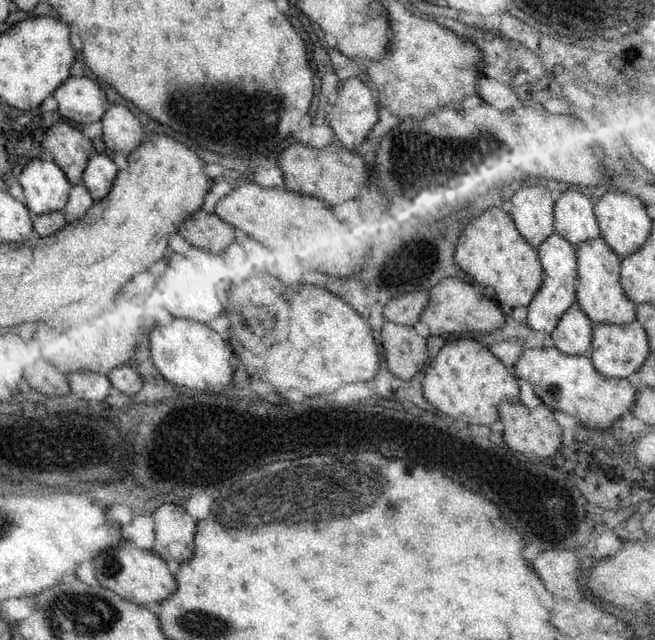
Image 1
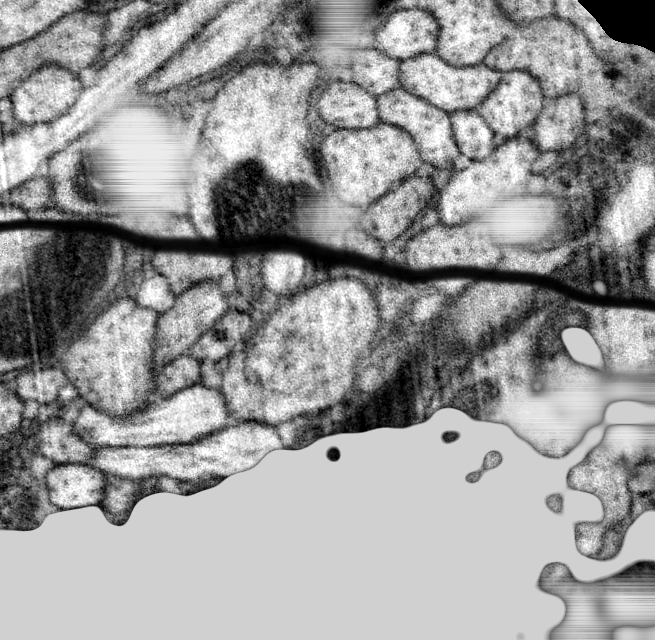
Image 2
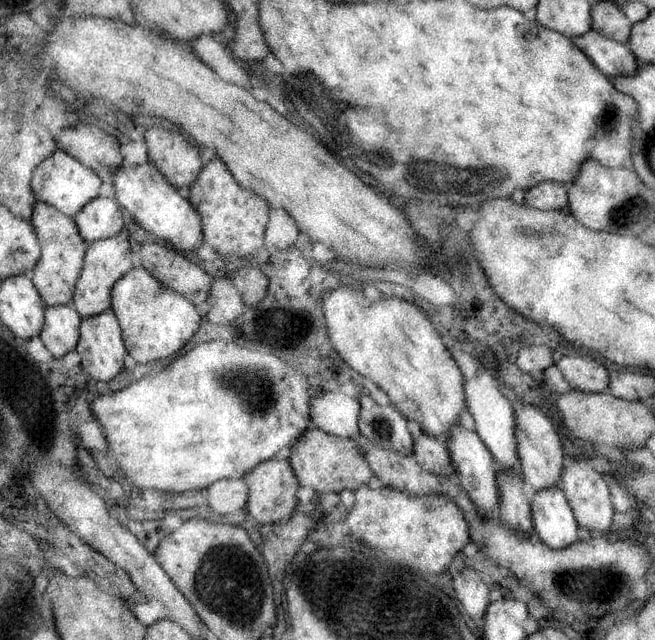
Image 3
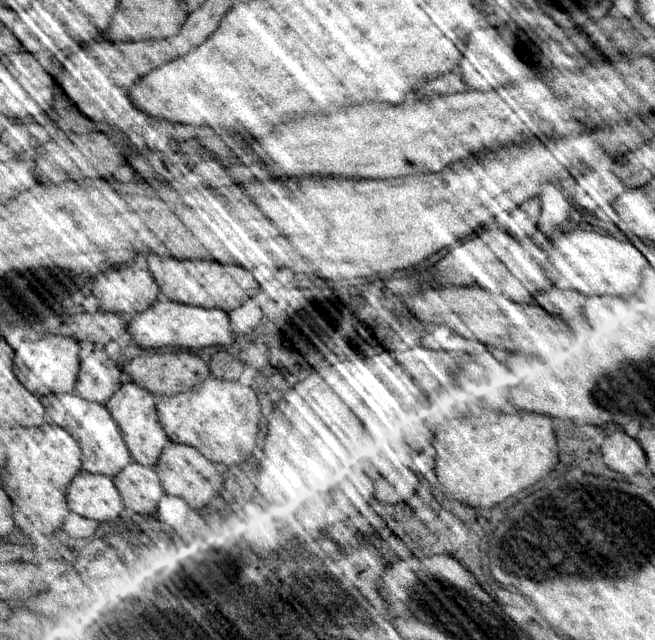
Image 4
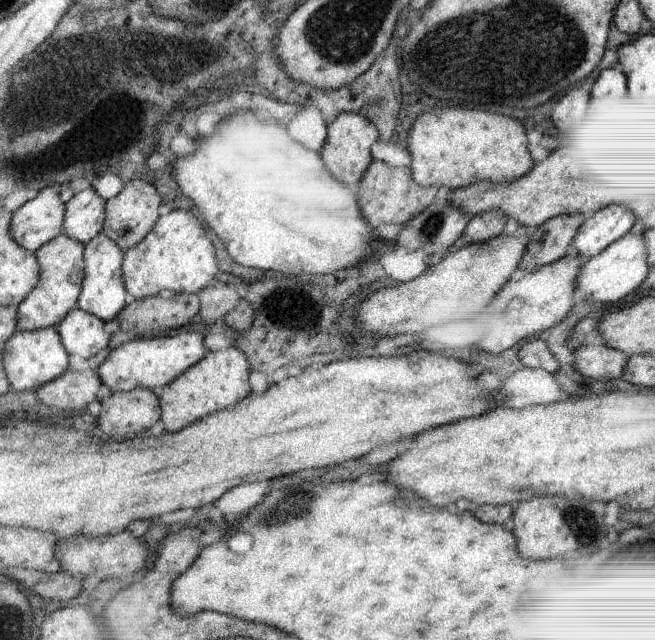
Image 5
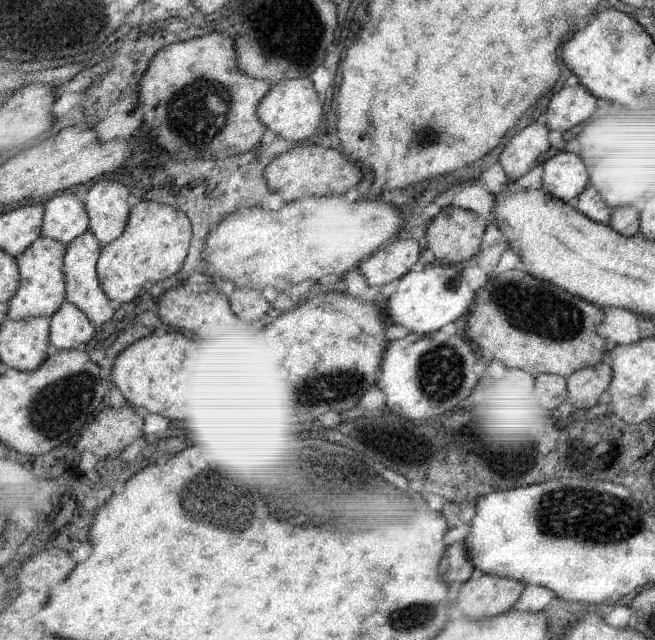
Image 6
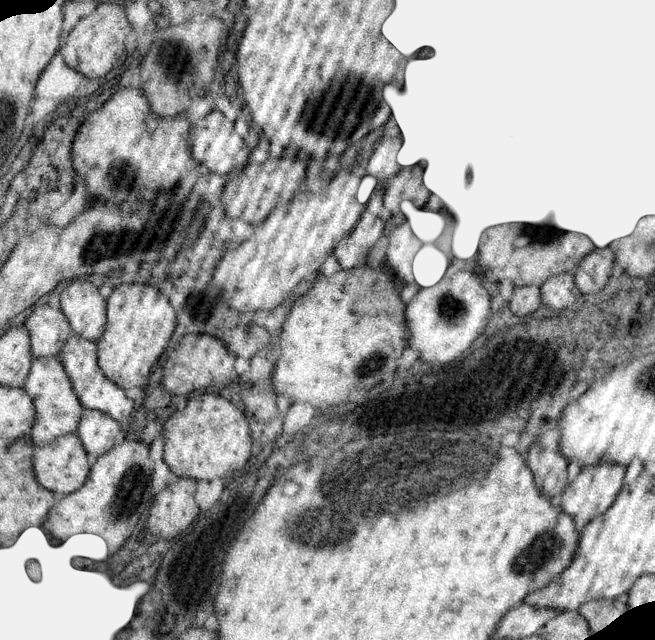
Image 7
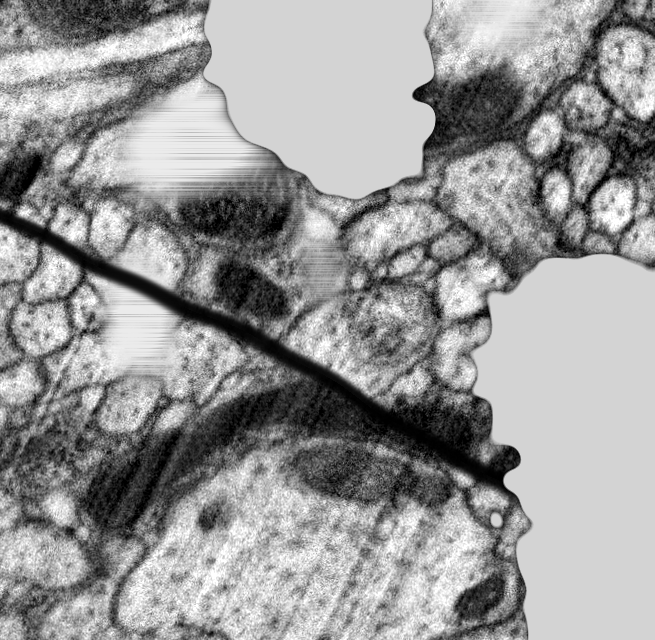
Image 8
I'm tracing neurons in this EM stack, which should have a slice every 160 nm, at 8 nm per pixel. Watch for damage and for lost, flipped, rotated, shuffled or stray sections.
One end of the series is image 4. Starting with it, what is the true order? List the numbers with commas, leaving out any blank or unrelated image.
4, 5, 3, 2, 8, 1, 7, 6

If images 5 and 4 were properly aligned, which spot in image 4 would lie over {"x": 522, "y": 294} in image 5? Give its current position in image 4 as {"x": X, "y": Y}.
{"x": 530, "y": 281}

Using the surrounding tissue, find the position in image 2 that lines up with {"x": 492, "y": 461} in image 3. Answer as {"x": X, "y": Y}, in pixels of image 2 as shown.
{"x": 154, "y": 442}

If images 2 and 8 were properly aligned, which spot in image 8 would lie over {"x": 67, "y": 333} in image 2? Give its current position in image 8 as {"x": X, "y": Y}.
{"x": 491, "y": 126}

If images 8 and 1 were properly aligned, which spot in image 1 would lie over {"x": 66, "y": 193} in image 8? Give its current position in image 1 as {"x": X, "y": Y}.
{"x": 573, "y": 182}

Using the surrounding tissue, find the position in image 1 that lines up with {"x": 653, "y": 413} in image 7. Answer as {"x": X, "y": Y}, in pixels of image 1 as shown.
{"x": 59, "y": 541}

